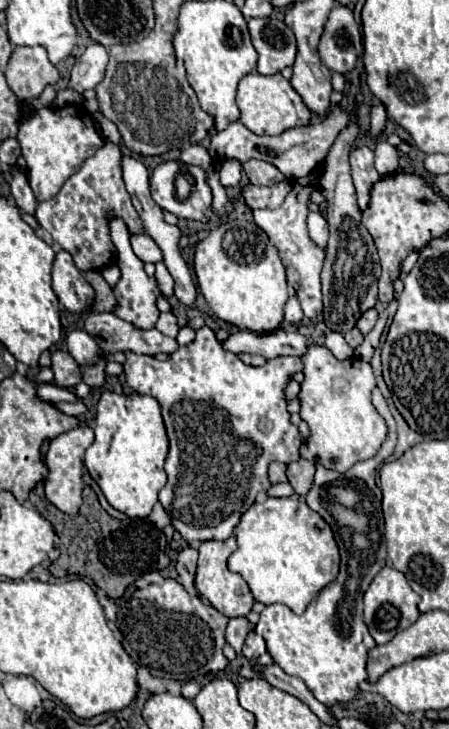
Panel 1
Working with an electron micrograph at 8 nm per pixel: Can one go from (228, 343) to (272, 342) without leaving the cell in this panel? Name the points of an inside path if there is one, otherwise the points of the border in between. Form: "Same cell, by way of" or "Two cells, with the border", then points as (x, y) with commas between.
Same cell, by way of (250, 341)

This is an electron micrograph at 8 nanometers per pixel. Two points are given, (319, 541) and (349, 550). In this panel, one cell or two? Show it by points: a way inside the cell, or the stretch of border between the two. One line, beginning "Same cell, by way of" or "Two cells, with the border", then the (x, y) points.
Two cells, with the border (314, 597), (326, 585), (337, 579), (340, 566), (340, 552), (334, 539), (332, 528), (318, 513), (308, 507), (304, 499)

